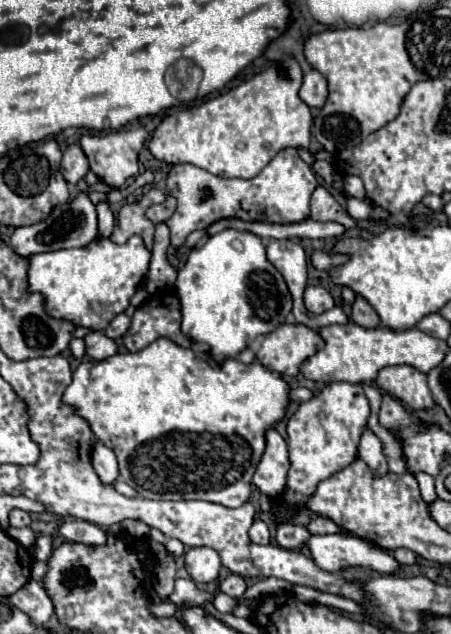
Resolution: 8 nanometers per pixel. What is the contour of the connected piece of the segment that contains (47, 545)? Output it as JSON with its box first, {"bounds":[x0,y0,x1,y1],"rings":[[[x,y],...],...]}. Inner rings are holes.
{"bounds":[34,536,53,561],"rings":[[[40,536],[35,543],[34,554],[38,561],[47,561],[53,550],[52,536]]]}

